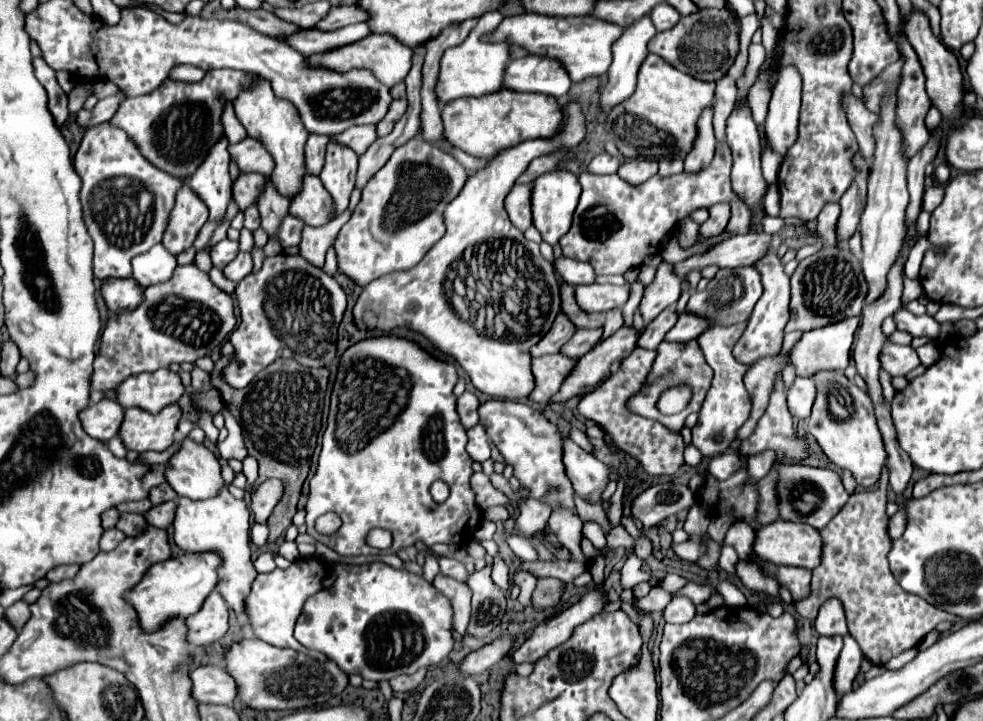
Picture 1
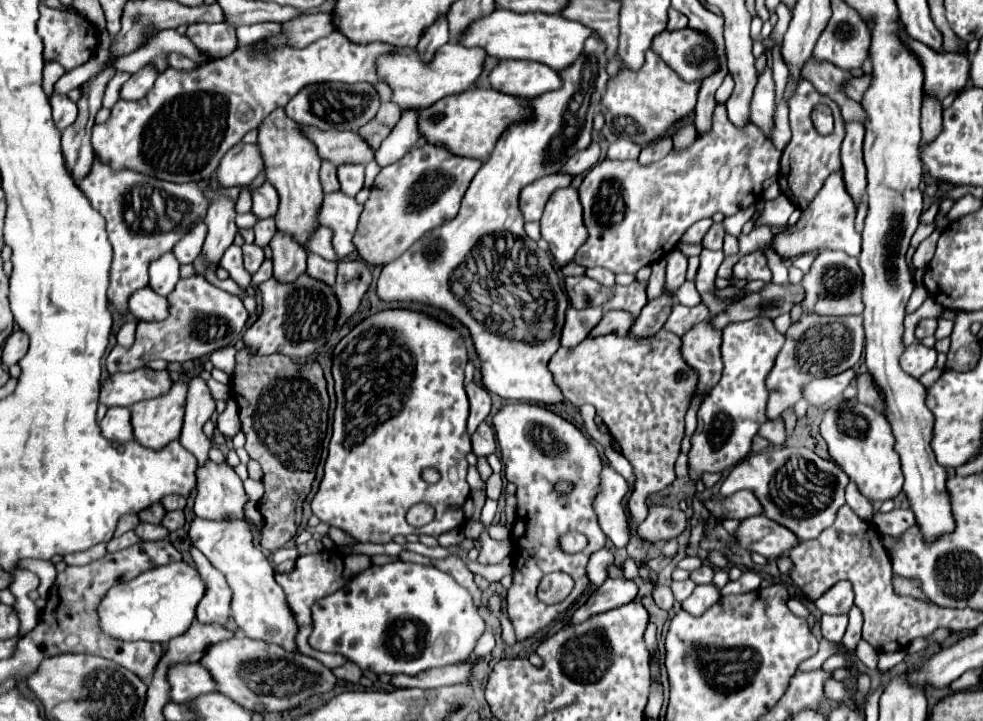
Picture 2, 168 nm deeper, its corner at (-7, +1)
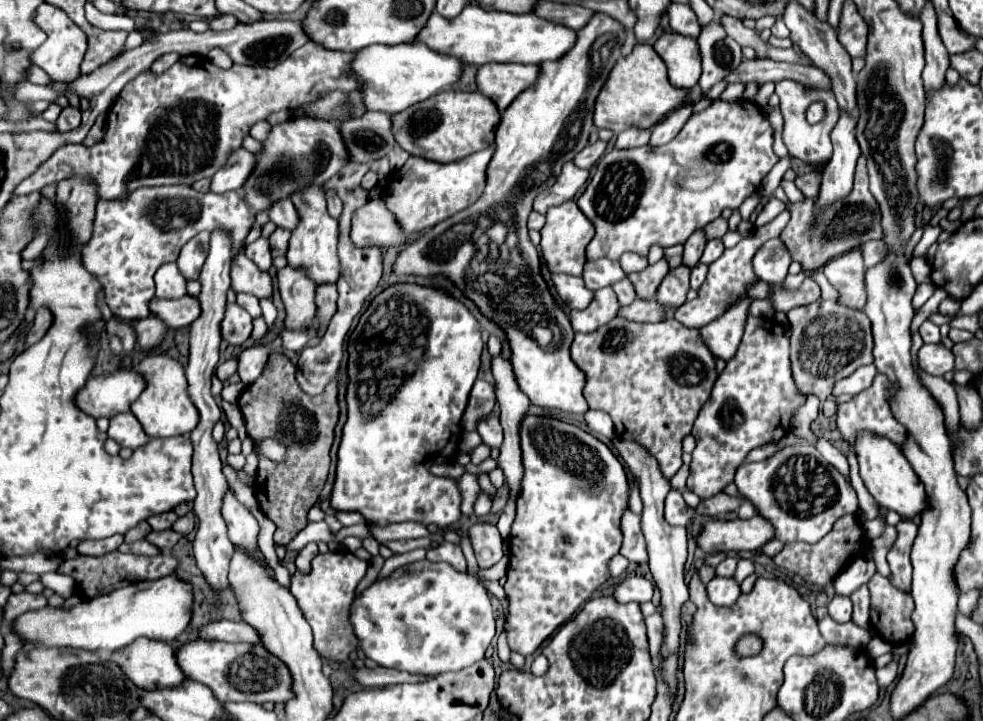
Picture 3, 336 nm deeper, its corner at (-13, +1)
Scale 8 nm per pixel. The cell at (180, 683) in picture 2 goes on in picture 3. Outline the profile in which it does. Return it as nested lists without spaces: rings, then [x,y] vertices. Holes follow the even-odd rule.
[[[138,639],[130,647],[122,647],[108,655],[122,667],[122,673],[142,689],[162,689],[180,685],[186,675],[174,659],[174,649],[162,641]]]

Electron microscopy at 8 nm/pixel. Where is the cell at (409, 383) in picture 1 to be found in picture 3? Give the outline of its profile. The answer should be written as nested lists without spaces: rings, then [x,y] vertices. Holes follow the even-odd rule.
[[[394,283],[390,287],[386,287],[382,293],[378,293],[368,309],[360,315],[360,321],[356,325],[356,329],[350,335],[348,341],[348,393],[346,393],[346,401],[348,401],[348,421],[344,425],[342,431],[342,443],[338,449],[338,467],[336,467],[336,483],[332,489],[332,497],[330,503],[334,509],[338,511],[360,511],[368,523],[376,523],[376,525],[388,525],[388,523],[402,523],[402,521],[418,521],[418,523],[436,523],[440,529],[452,527],[458,519],[460,519],[460,491],[456,485],[456,479],[448,479],[448,477],[436,477],[428,471],[428,467],[432,463],[444,463],[454,459],[456,455],[456,447],[458,447],[458,439],[462,433],[460,427],[460,419],[462,413],[466,409],[468,403],[468,393],[476,381],[478,369],[480,369],[480,358],[484,348],[481,337],[480,325],[474,319],[474,315],[468,311],[468,307],[460,301],[456,301],[454,297],[450,297],[446,291],[436,289],[436,287],[424,287],[424,285],[416,285],[416,283]]]

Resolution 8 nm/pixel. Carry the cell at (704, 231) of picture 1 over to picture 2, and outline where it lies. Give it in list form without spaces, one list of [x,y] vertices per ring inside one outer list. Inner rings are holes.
[[[714,223],[714,225],[708,229],[708,233],[706,233],[704,241],[702,241],[702,247],[706,247],[706,249],[714,249],[714,251],[716,251],[716,249],[722,249],[724,235],[726,235],[724,225],[722,225],[722,223]]]

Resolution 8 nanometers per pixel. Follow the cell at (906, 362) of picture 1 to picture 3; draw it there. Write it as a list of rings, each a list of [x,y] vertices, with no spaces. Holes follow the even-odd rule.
[[[942,343],[922,345],[922,349],[918,351],[918,365],[930,375],[942,377],[948,371],[954,371],[954,353]]]

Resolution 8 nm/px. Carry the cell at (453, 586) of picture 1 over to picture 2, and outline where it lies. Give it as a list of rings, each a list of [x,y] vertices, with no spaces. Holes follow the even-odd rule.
[[[450,555],[448,559],[442,559],[442,561],[432,561],[440,571],[452,575],[462,587],[466,587],[476,603],[476,607],[482,605],[482,591],[478,589],[478,585],[474,583],[474,573],[468,571],[468,567],[456,557],[456,555]]]

